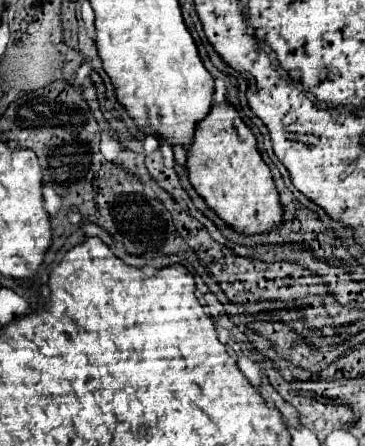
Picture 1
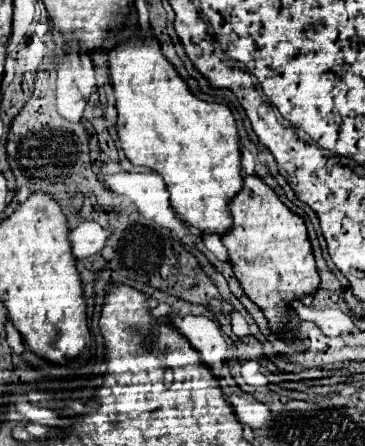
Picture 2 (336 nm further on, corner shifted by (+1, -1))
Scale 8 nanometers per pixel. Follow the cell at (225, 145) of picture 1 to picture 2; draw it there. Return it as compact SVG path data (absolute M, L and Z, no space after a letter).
M244 175L244 189L232 199L230 211L234 227L222 237L222 243L228 249L234 275L244 293L262 309L270 331L288 339L286 331L292 301L314 295L320 287L320 275L314 263L306 225L260 177L250 175Z

